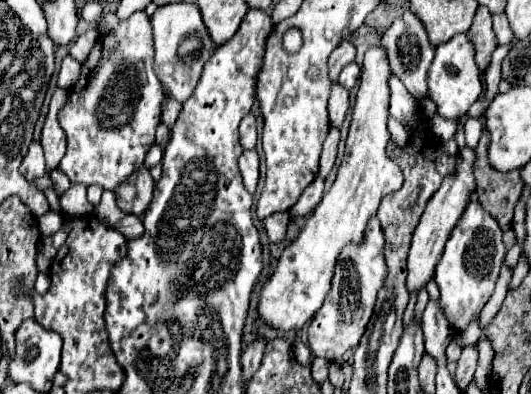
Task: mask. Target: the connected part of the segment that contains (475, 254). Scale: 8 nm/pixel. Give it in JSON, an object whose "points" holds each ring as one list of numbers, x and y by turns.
{"points":[[470,202,446,242,434,276,440,288,440,306,456,332,464,330,472,316,478,314,492,296,504,256,506,250,502,244,502,230,498,222,494,220,494,216,490,216,490,212,482,208,482,204]]}

